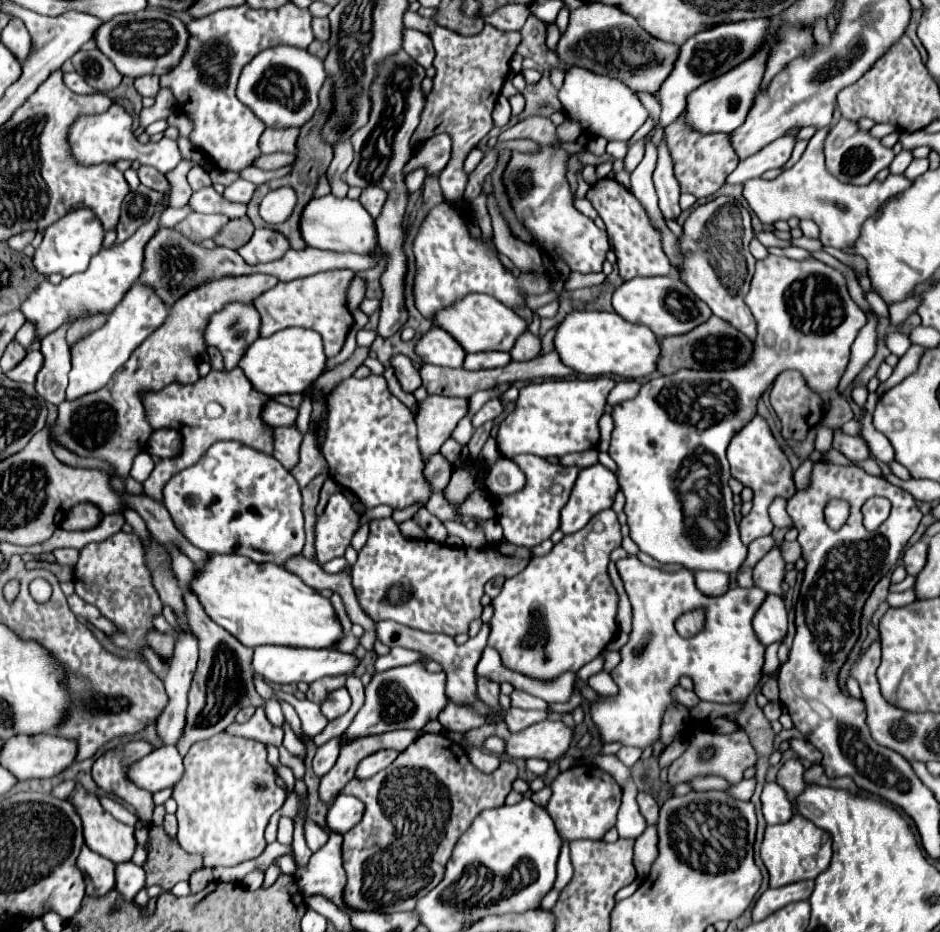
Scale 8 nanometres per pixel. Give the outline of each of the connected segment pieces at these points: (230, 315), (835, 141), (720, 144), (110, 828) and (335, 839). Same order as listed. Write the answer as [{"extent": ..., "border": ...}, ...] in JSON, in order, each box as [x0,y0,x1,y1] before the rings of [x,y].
[{"extent":[207,304,259,372],"border":[[[229,304],[223,312],[217,312],[211,320],[211,324],[207,326],[207,344],[209,346],[217,346],[223,354],[223,364],[225,364],[225,372],[233,370],[241,356],[245,354],[245,350],[259,338],[259,314],[255,312],[253,306],[241,306],[241,304]]]},{"extent":[825,118,895,184],"border":[[[841,118],[837,124],[829,128],[829,134],[825,138],[825,158],[827,158],[827,170],[841,182],[849,184],[867,184],[875,178],[875,174],[883,168],[887,168],[895,154],[891,148],[885,148],[877,138],[873,138],[867,130],[861,130],[857,122]]]},{"extent":[665,112,739,198],"border":[[[685,112],[679,114],[679,118],[665,128],[665,136],[667,136],[667,146],[671,148],[671,154],[673,154],[675,176],[683,186],[683,192],[695,194],[697,198],[713,196],[739,164],[739,156],[735,156],[735,150],[727,138],[729,134],[695,132],[695,128],[689,126],[685,120]]]},{"extent":[71,784,137,864],"border":[[[81,784],[75,786],[75,790],[71,794],[71,804],[75,804],[75,808],[79,808],[79,814],[83,816],[83,836],[85,836],[87,848],[91,848],[99,856],[111,860],[113,864],[123,864],[123,862],[129,862],[133,858],[135,848],[137,848],[135,828],[131,828],[131,826],[115,820],[111,814],[107,814],[101,808],[99,798],[95,794],[89,794]]]},{"extent":[295,832,345,908],"border":[[[331,832],[327,844],[311,856],[307,868],[297,866],[295,882],[299,884],[299,892],[305,898],[323,894],[343,908],[341,894],[345,884],[345,870],[341,866],[341,844],[343,836],[339,832]]]}]

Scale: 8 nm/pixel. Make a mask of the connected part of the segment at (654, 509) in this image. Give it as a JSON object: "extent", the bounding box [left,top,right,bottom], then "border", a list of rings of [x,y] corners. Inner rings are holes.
{"extent":[609,256,867,574],"border":[[[767,256],[767,258],[763,258],[763,260],[759,260],[759,262],[757,262],[757,264],[755,264],[755,274],[753,274],[753,280],[751,280],[751,290],[749,290],[749,294],[747,294],[747,296],[745,296],[745,304],[747,304],[747,306],[749,306],[749,310],[751,310],[751,314],[753,314],[753,316],[755,316],[755,320],[757,320],[757,328],[759,328],[759,336],[757,336],[757,340],[755,340],[755,356],[753,356],[753,358],[751,358],[751,364],[745,364],[745,366],[743,366],[743,368],[737,368],[737,370],[735,370],[735,372],[695,372],[695,370],[681,370],[681,372],[677,372],[677,374],[673,374],[673,376],[659,376],[659,378],[653,378],[653,380],[651,380],[651,382],[647,382],[647,384],[643,384],[643,386],[641,386],[641,392],[639,392],[639,394],[637,394],[637,396],[635,396],[635,398],[633,398],[633,400],[627,400],[627,402],[623,402],[623,404],[619,404],[619,406],[615,406],[615,408],[613,408],[613,420],[615,420],[615,430],[613,430],[613,434],[611,434],[611,446],[609,446],[609,456],[611,456],[611,458],[613,458],[613,460],[615,460],[615,462],[617,462],[617,466],[619,466],[619,472],[617,472],[617,478],[619,478],[619,486],[621,486],[621,490],[623,490],[623,494],[625,494],[625,498],[627,498],[627,504],[625,504],[625,514],[627,514],[627,524],[629,524],[629,530],[631,530],[631,538],[633,538],[633,542],[635,542],[635,544],[637,544],[637,546],[639,546],[639,548],[641,548],[641,552],[647,552],[647,554],[649,554],[649,556],[653,556],[653,558],[655,558],[655,560],[659,560],[659,562],[665,562],[665,564],[685,564],[685,568],[689,568],[689,570],[721,570],[721,572],[729,572],[729,574],[737,574],[737,570],[739,570],[739,568],[741,568],[741,564],[743,564],[743,562],[745,562],[745,558],[747,558],[747,546],[745,546],[745,544],[743,544],[743,542],[741,542],[741,536],[739,536],[739,528],[737,528],[737,522],[735,522],[735,514],[733,514],[733,506],[735,506],[735,504],[733,504],[733,492],[731,492],[731,488],[729,488],[729,478],[731,478],[731,472],[729,472],[729,462],[727,462],[727,458],[725,458],[725,450],[727,450],[727,444],[729,444],[729,442],[731,442],[731,436],[735,436],[735,432],[739,432],[739,428],[743,428],[743,424],[747,424],[747,420],[751,420],[751,418],[753,418],[753,416],[755,416],[755,412],[757,412],[757,400],[759,400],[759,396],[761,396],[761,394],[763,394],[763,392],[765,392],[765,390],[767,390],[767,386],[769,386],[769,384],[771,384],[771,382],[773,382],[773,380],[775,380],[775,378],[777,378],[777,374],[781,374],[781,372],[783,372],[783,370],[799,370],[799,372],[801,372],[801,374],[803,374],[803,378],[805,378],[805,380],[807,380],[807,384],[809,384],[809,386],[811,386],[811,388],[813,388],[813,392],[827,392],[827,390],[835,390],[835,388],[837,388],[837,384],[839,384],[839,380],[841,380],[841,376],[843,376],[843,372],[845,372],[845,368],[847,368],[847,362],[849,362],[849,348],[851,348],[851,344],[853,344],[853,340],[855,340],[855,336],[857,336],[857,332],[859,332],[859,330],[861,330],[861,328],[863,328],[863,326],[865,326],[865,322],[867,322],[867,320],[865,320],[865,314],[863,314],[863,310],[861,310],[861,308],[859,308],[859,306],[857,306],[857,304],[855,304],[855,302],[853,302],[853,300],[851,300],[851,296],[849,296],[849,292],[847,292],[847,286],[845,286],[845,278],[843,278],[843,276],[841,276],[841,272],[837,272],[837,270],[833,270],[833,268],[831,268],[831,266],[827,266],[827,264],[823,264],[823,262],[819,262],[819,260],[815,260],[815,258],[809,258],[809,260],[801,260],[801,262],[797,262],[797,260],[789,260],[789,258],[779,258],[779,256]],[[683,386],[689,386],[689,388],[695,388],[695,386],[703,386],[703,388],[701,388],[701,390],[703,390],[703,394],[709,394],[709,392],[705,392],[705,390],[707,390],[707,386],[713,386],[713,388],[715,388],[715,392],[713,392],[713,398],[715,398],[715,400],[713,400],[713,402],[709,402],[709,404],[705,404],[705,402],[703,402],[703,400],[699,400],[699,396],[701,396],[701,392],[697,392],[697,394],[695,394],[695,396],[687,396],[687,398],[685,398],[685,400],[679,400],[679,390],[681,390],[681,388],[683,388]],[[697,424],[711,424],[711,426],[709,426],[709,428],[703,428],[703,430],[701,430],[701,428],[697,428]],[[697,448],[703,448],[703,450],[705,450],[705,452],[709,452],[709,454],[713,454],[713,456],[715,456],[715,458],[717,458],[717,460],[719,460],[719,466],[721,466],[721,494],[723,494],[723,506],[725,506],[725,524],[727,524],[727,544],[703,544],[703,546],[699,546],[699,544],[697,544],[697,542],[693,542],[693,540],[689,540],[689,538],[687,538],[687,530],[685,530],[685,514],[683,514],[683,504],[681,504],[681,500],[679,500],[679,496],[677,496],[677,492],[675,492],[675,490],[673,490],[673,482],[671,482],[671,476],[673,476],[673,472],[675,472],[675,468],[679,468],[679,466],[681,466],[681,462],[683,462],[683,460],[687,460],[687,458],[689,458],[689,456],[693,456],[693,454],[695,454],[695,450],[697,450]]]}

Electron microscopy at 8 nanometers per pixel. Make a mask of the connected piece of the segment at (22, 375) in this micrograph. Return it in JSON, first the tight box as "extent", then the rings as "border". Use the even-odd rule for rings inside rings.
{"extent":[5,348,43,384],"border":[[[31,348],[27,356],[21,361],[21,364],[15,366],[11,372],[7,372],[5,375],[9,376],[11,380],[17,380],[17,382],[34,384],[41,366],[43,366],[41,350],[39,348]]]}

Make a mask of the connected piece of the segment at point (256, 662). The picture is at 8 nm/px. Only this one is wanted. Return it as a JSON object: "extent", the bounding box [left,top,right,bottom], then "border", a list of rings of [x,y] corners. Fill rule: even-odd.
{"extent":[253,646,359,684],"border":[[[257,646],[253,654],[253,668],[257,674],[271,684],[291,684],[291,682],[315,682],[323,676],[351,676],[359,666],[359,658],[355,654],[345,654],[337,648],[287,648],[287,646]]]}

